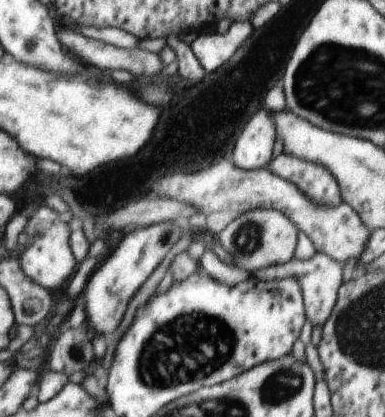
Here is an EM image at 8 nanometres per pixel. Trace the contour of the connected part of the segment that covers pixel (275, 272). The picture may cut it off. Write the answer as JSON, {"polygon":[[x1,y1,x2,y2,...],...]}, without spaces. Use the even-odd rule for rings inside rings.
{"polygon":[[316,252,310,259,296,259,291,257,284,265,271,265,269,268,258,269,250,275,264,280,286,279,294,277,298,285,302,285,302,293,305,298,306,320,312,327,322,327,334,307,338,287,342,283,342,265,334,259,326,257,323,253]]}

